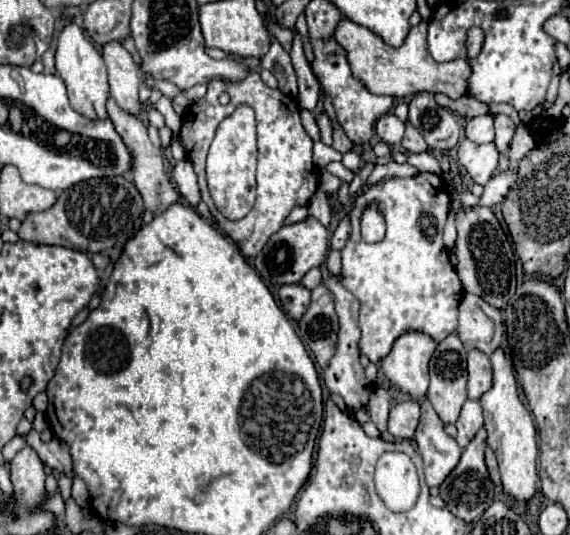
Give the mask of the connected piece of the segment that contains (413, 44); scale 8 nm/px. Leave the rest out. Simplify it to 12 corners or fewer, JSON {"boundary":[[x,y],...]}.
{"boundary":[[347,18],[335,40],[373,94],[467,94],[467,60],[435,62],[427,22],[401,48]]}

